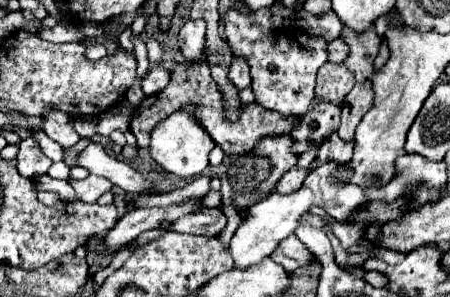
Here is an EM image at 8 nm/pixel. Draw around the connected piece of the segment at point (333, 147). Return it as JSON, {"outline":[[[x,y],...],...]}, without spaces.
{"outline":[[[337,131],[329,133],[329,137],[321,143],[321,149],[319,149],[319,155],[317,159],[311,163],[311,169],[323,165],[325,161],[339,161],[339,163],[349,163],[351,157],[353,157],[353,149],[355,149],[355,143],[353,141],[343,141]]]}

